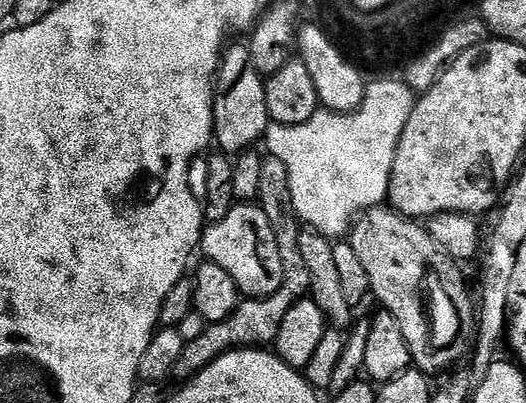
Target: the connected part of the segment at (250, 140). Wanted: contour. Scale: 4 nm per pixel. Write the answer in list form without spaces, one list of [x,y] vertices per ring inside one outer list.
[[[245,45],[232,46],[220,59],[220,77],[216,82],[218,91],[214,95],[213,141],[216,146],[218,142],[217,149],[227,156],[237,156],[257,147],[265,139],[266,129],[271,124],[263,75],[250,65],[250,52]]]

